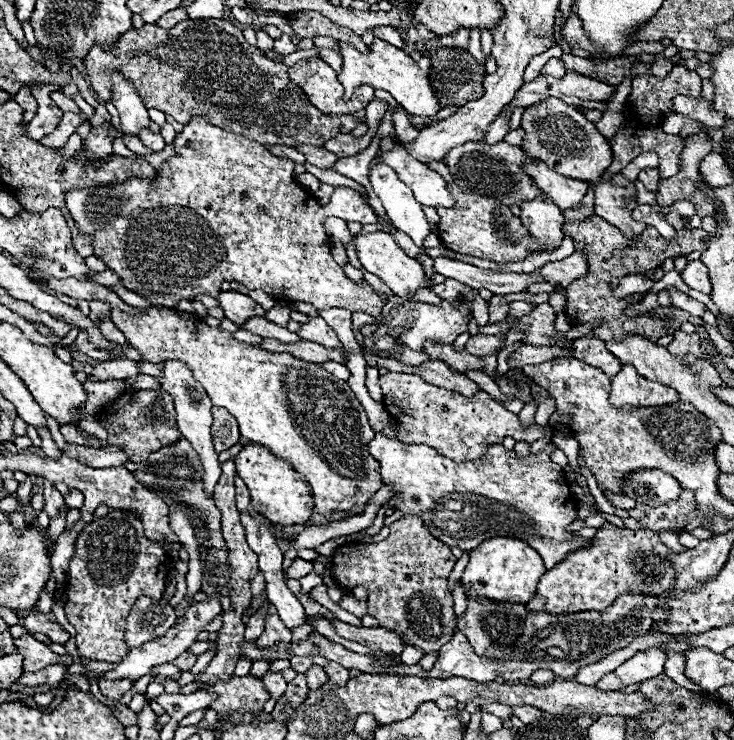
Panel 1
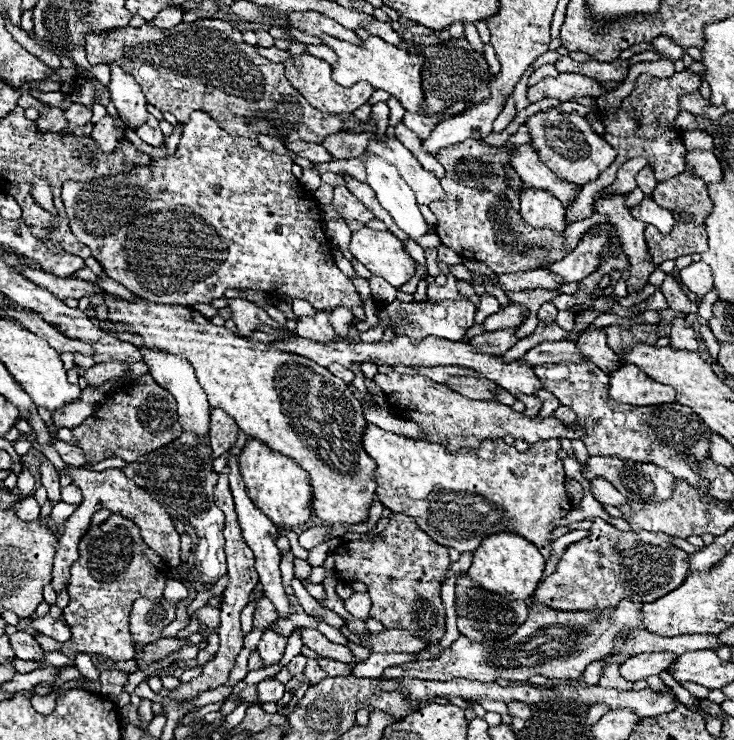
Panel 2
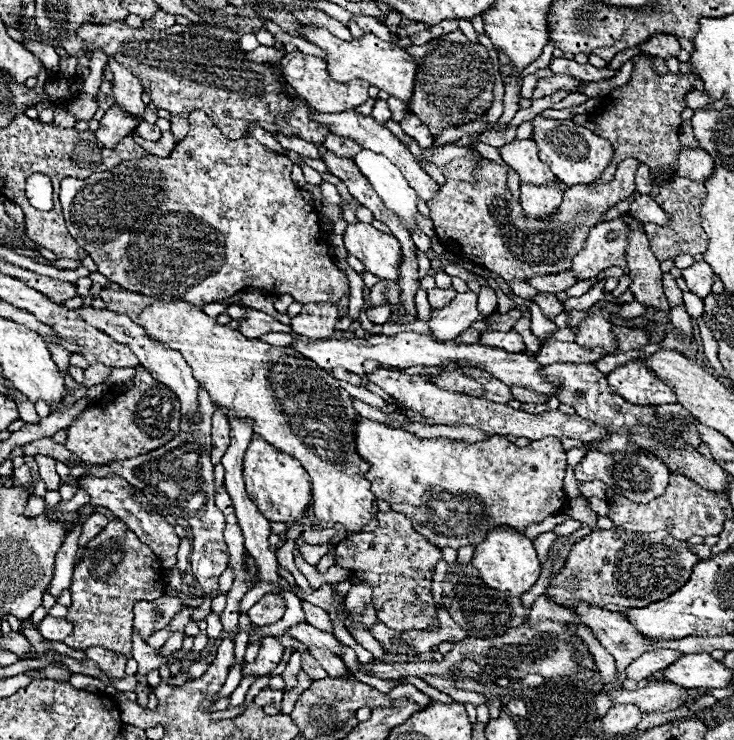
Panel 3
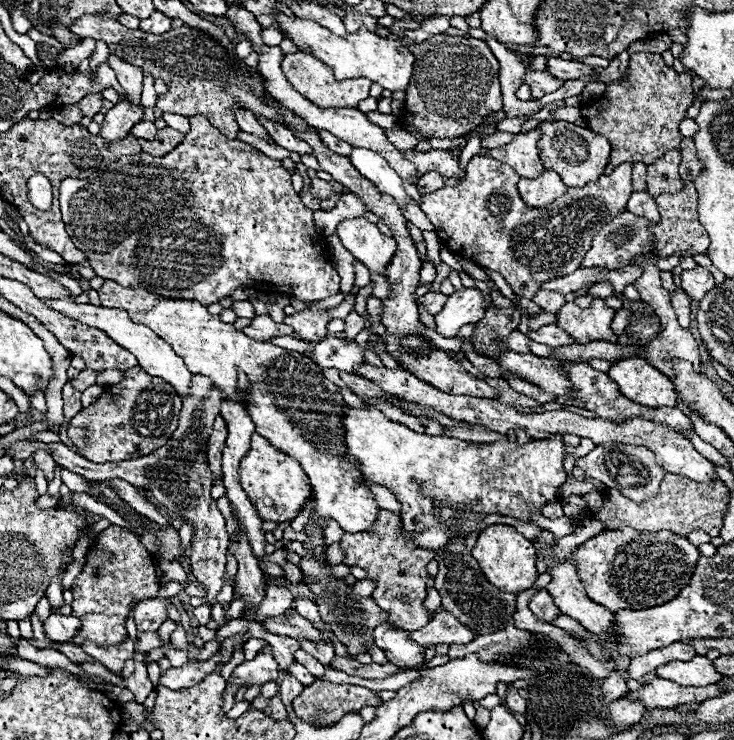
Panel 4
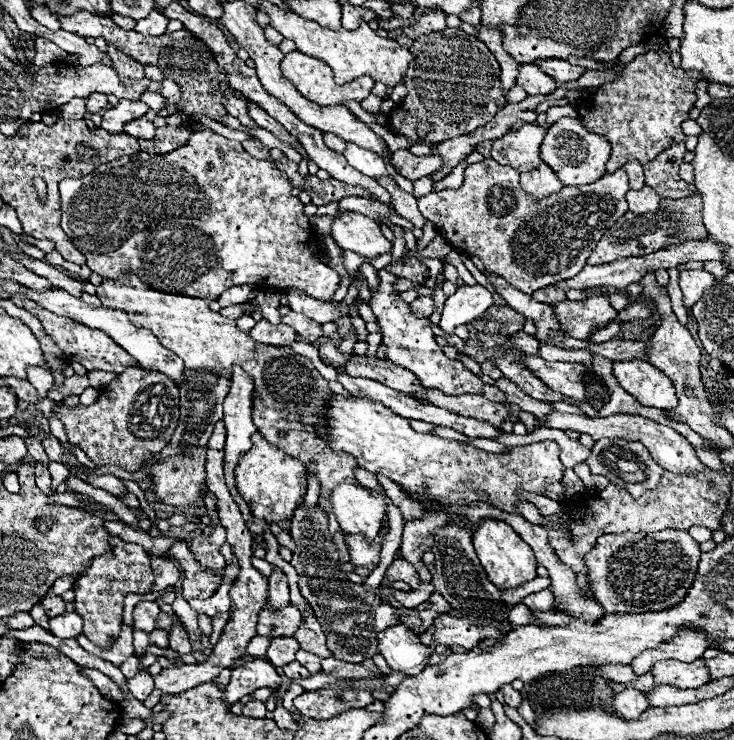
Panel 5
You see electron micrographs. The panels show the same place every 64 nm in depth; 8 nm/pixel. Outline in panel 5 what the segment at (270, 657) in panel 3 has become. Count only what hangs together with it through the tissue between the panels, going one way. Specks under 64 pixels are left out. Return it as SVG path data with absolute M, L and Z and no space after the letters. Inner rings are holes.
M268 660L244 662L242 666L232 670L232 678L226 690L226 700L230 704L236 704L242 696L258 688L278 690L280 684L282 684L282 676L274 670L274 666Z

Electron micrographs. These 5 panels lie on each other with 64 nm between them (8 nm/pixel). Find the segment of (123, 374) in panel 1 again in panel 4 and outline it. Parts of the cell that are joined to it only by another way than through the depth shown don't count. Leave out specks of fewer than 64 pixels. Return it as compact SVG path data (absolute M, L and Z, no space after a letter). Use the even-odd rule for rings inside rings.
M82 370L76 378L72 378L70 380L70 384L72 384L72 388L74 390L78 390L78 392L84 392L88 386L92 386L94 384L94 380L96 380L96 374L98 374L98 370Z

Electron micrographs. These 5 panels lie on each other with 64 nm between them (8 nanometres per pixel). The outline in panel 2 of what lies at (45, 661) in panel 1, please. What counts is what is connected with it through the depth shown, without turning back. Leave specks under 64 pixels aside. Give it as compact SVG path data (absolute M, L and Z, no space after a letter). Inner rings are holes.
M16 632L16 634L8 636L8 640L10 640L10 646L12 646L16 658L20 658L20 660L40 660L44 654L40 644L28 632Z

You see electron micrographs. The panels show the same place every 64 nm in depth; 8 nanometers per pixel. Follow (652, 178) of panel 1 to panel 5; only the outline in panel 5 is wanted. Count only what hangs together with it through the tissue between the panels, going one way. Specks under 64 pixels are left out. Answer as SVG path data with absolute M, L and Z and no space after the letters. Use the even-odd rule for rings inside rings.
M626 162L624 164L624 172L628 176L628 184L632 190L640 190L644 186L644 172L642 172L642 164L640 162Z

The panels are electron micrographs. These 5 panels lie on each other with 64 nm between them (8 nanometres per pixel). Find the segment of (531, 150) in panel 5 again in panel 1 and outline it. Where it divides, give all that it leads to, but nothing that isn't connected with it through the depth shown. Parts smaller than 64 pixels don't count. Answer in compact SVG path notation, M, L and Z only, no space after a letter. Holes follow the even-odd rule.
M528 156L528 160L524 162L526 168L524 172L528 172L528 176L534 180L534 184L546 192L550 198L554 198L554 202L566 210L572 206L578 206L580 200L586 194L588 184L586 182L578 182L578 180L570 180L564 178L560 174L556 174L554 170L550 170L544 162Z

